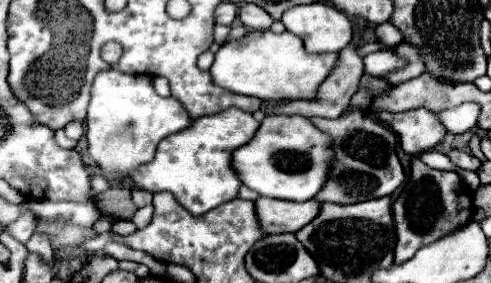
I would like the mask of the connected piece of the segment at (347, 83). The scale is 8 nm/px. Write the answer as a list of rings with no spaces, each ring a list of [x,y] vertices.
[[[356,22],[356,28],[354,28],[354,38],[352,42],[340,52],[340,66],[336,66],[336,70],[332,72],[332,78],[328,78],[328,82],[324,82],[324,86],[320,88],[320,94],[318,94],[318,100],[316,102],[308,102],[308,100],[288,100],[288,102],[280,102],[272,108],[272,114],[284,114],[284,116],[294,116],[294,114],[300,114],[300,116],[306,116],[306,118],[314,118],[314,116],[320,116],[320,118],[338,118],[350,98],[356,94],[358,90],[358,80],[364,72],[364,62],[362,62],[362,56],[358,54],[358,42],[362,38],[362,26]]]

